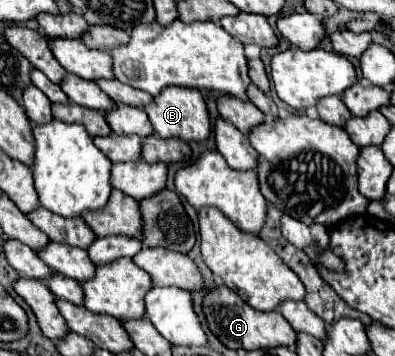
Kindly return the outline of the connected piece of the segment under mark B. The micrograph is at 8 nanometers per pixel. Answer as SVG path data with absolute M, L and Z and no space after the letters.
M165 88L165 92L159 92L153 98L153 104L147 104L143 108L149 116L149 122L161 138L181 138L185 142L201 142L209 136L211 124L209 124L209 114L205 100L201 92L195 88Z

